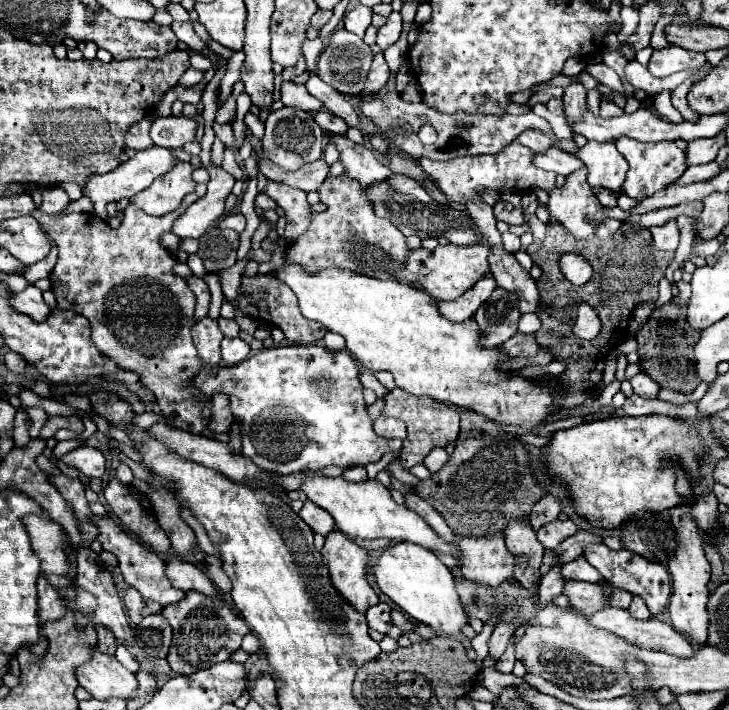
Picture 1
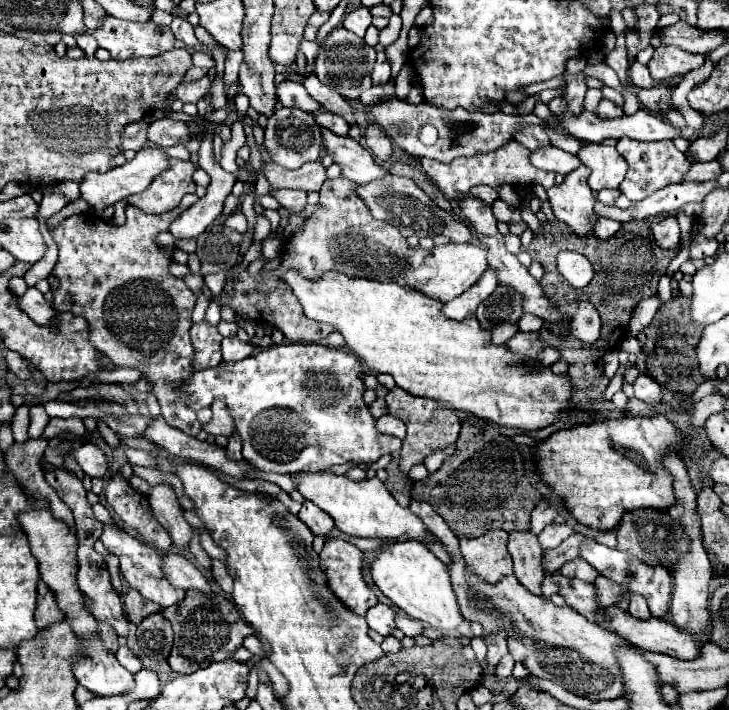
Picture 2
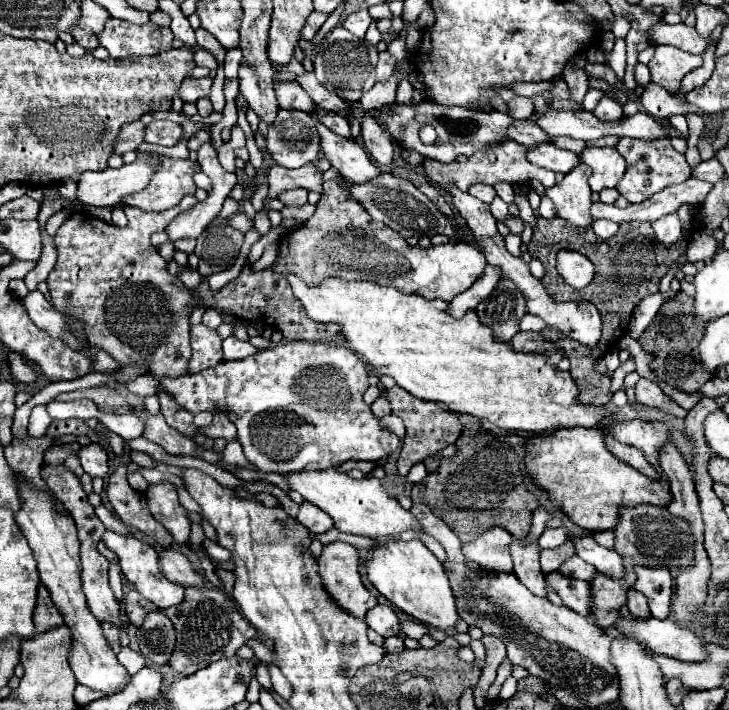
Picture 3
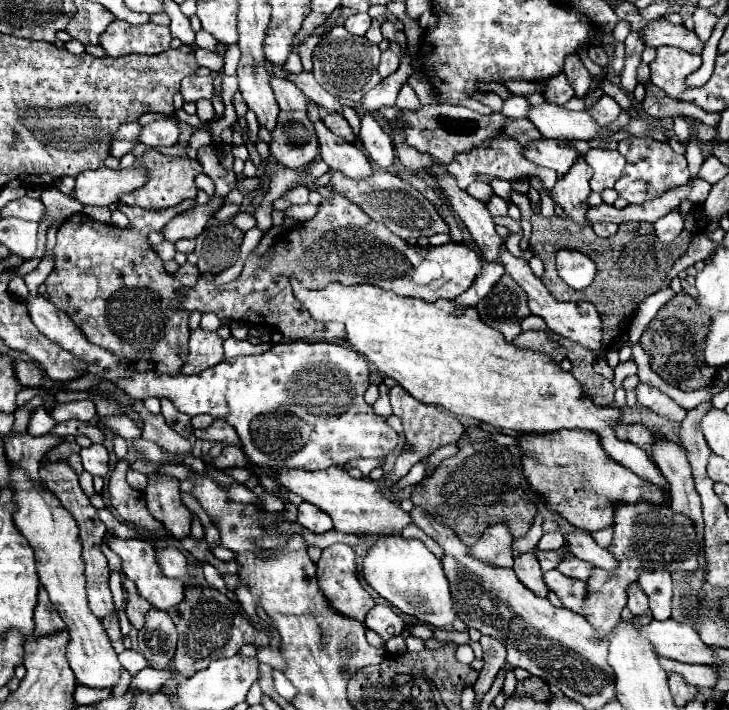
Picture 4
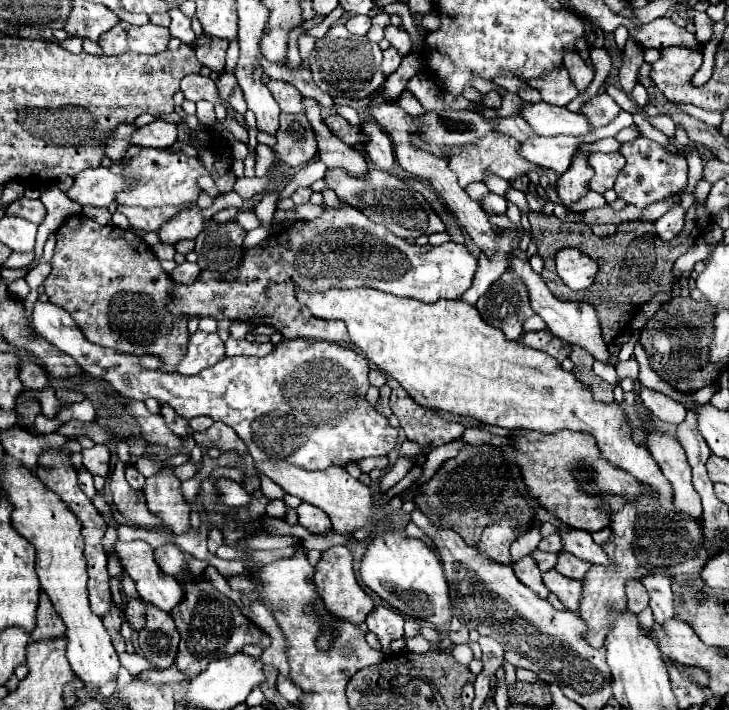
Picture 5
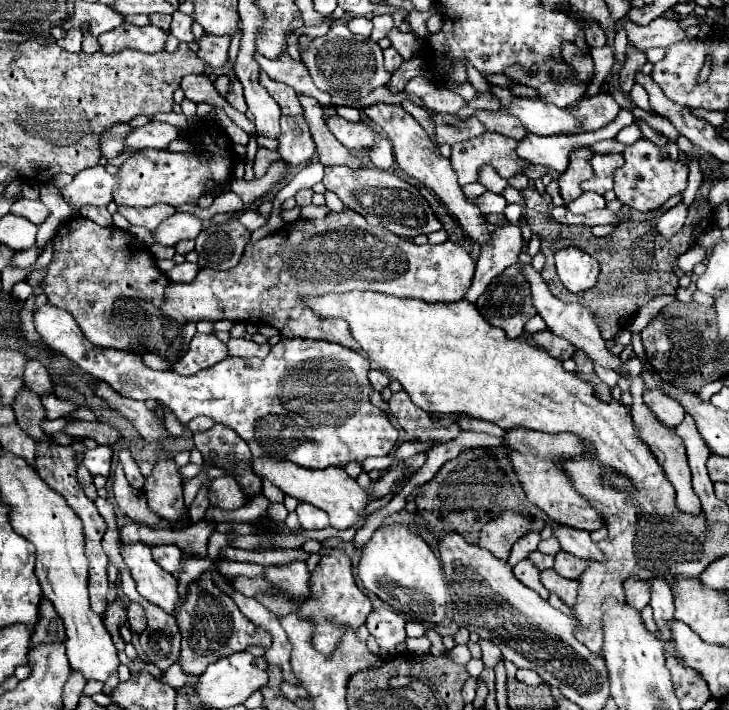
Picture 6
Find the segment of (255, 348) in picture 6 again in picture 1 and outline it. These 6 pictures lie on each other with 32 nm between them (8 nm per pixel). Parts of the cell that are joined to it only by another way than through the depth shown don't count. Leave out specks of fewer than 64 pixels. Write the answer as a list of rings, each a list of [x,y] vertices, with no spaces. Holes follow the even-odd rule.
[[[224,338],[222,340],[222,364],[238,364],[246,360],[250,354],[250,346],[240,338]]]

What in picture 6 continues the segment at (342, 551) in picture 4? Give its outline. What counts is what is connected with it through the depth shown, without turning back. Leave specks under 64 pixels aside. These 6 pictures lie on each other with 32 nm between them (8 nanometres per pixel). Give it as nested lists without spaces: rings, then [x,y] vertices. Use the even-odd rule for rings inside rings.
[[[336,548],[332,550],[330,556],[324,556],[320,560],[314,574],[310,576],[310,584],[312,584],[312,596],[300,606],[298,616],[314,624],[314,636],[312,636],[314,648],[322,652],[324,656],[330,656],[340,644],[346,628],[356,630],[358,626],[366,622],[366,616],[372,612],[372,602],[356,586],[350,558],[342,550],[336,550]]]

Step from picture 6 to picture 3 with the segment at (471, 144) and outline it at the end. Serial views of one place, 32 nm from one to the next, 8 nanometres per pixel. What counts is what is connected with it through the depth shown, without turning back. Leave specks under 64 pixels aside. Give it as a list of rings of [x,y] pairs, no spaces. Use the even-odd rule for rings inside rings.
[[[504,140],[504,144],[496,144],[496,148],[488,148],[488,152],[474,152],[472,156],[458,156],[452,164],[440,164],[436,160],[426,160],[424,162],[424,172],[428,174],[428,178],[440,186],[444,186],[444,182],[454,182],[460,190],[468,190],[470,184],[482,182],[482,184],[496,184],[496,182],[526,182],[526,180],[540,180],[544,188],[552,188],[554,186],[554,174],[550,170],[538,168],[534,164],[530,164],[526,160],[526,148],[522,144],[516,144],[516,140]]]

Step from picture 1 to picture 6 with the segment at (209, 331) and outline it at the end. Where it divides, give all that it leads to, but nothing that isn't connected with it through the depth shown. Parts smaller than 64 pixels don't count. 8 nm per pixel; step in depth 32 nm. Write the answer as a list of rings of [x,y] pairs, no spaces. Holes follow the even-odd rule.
[[[196,334],[190,342],[188,352],[172,368],[178,374],[196,374],[204,368],[218,364],[228,358],[228,346],[222,344],[214,334]]]

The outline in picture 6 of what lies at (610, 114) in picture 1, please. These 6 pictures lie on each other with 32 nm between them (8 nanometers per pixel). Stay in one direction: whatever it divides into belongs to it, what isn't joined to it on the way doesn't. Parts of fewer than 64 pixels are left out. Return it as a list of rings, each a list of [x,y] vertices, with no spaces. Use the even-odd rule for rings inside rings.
[[[608,92],[582,98],[578,108],[572,108],[572,114],[574,116],[578,114],[584,120],[584,132],[594,132],[610,124],[618,112],[620,112],[620,106]]]

